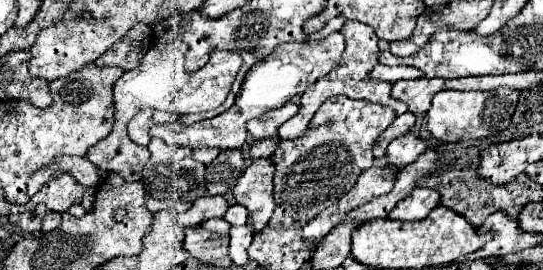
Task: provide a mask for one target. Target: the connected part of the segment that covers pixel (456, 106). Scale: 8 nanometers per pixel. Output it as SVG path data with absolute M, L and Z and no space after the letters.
M496 88L490 92L454 92L442 90L434 96L426 114L430 134L440 142L464 142L476 138L488 138L510 126L510 118L518 104L518 90Z

